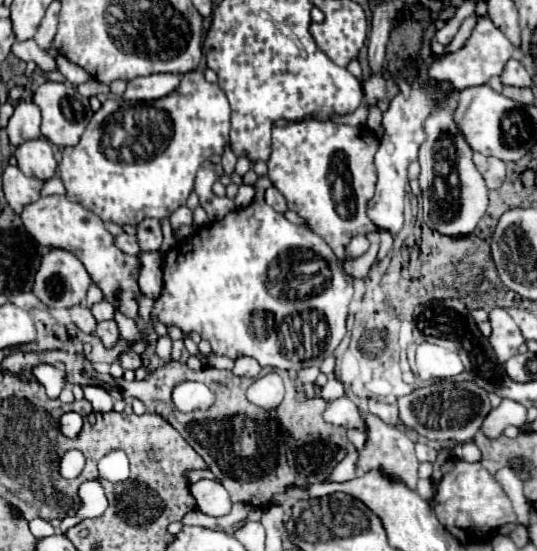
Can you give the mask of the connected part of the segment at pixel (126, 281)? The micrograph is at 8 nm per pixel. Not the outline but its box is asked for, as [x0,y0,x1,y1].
[22,196,142,320]

